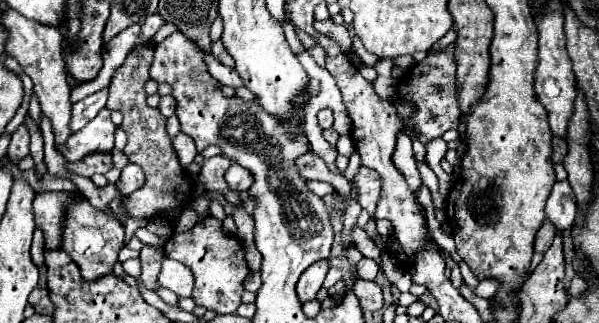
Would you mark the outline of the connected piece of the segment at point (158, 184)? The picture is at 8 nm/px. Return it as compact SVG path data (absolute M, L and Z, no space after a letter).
M152 46L140 48L138 52L130 52L126 62L114 72L114 78L110 82L110 98L108 98L108 108L110 110L120 110L124 114L122 128L128 134L128 142L124 146L124 154L128 156L130 162L138 164L146 172L146 184L132 192L126 202L122 204L124 210L139 219L150 219L156 214L162 214L166 218L176 218L180 216L182 206L188 202L192 196L192 178L184 174L184 170L178 164L176 152L172 148L172 140L166 134L166 118L160 114L158 108L150 108L146 104L146 92L144 84L150 80L150 64L152 64L154 50Z

